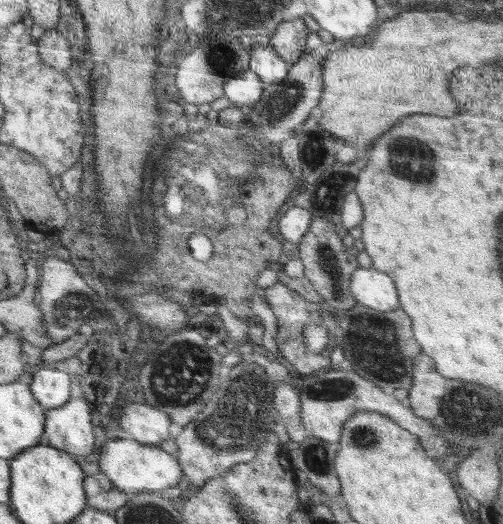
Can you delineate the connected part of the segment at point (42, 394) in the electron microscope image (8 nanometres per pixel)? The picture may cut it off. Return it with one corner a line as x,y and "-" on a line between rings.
57,368
35,371
30,388
36,401
46,410
62,407
71,398
70,376

